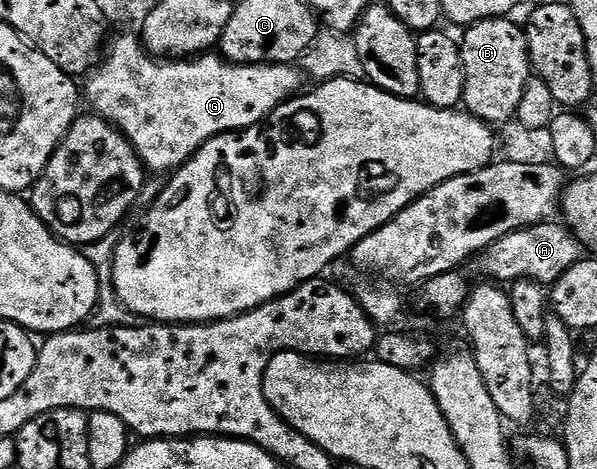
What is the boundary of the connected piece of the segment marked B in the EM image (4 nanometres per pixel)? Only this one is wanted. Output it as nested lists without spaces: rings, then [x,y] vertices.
[[[504,17],[488,18],[482,22],[476,22],[474,26],[470,26],[464,31],[465,39],[462,37],[459,42],[463,56],[463,68],[465,69],[464,109],[490,124],[505,122],[508,118],[509,121],[516,119],[519,100],[523,100],[523,92],[531,77],[529,45],[525,39],[524,29],[509,21],[513,20]]]

